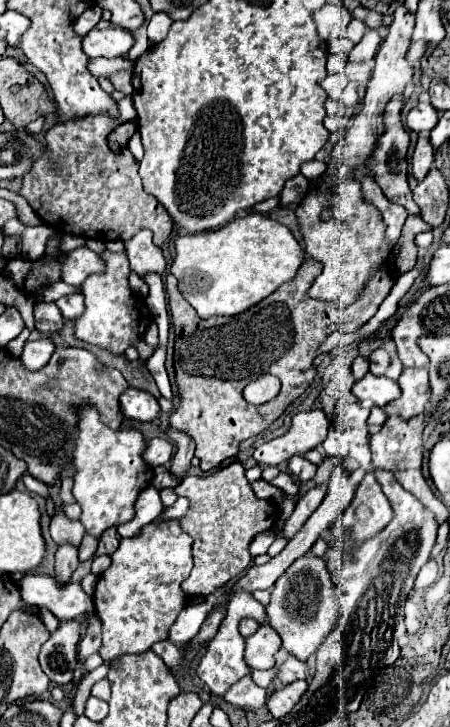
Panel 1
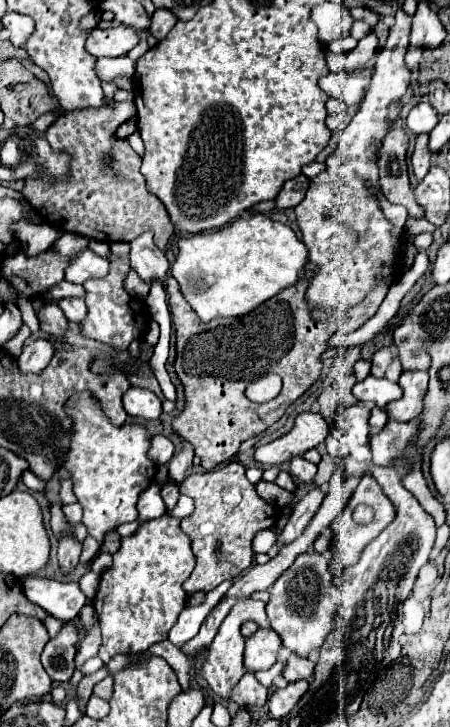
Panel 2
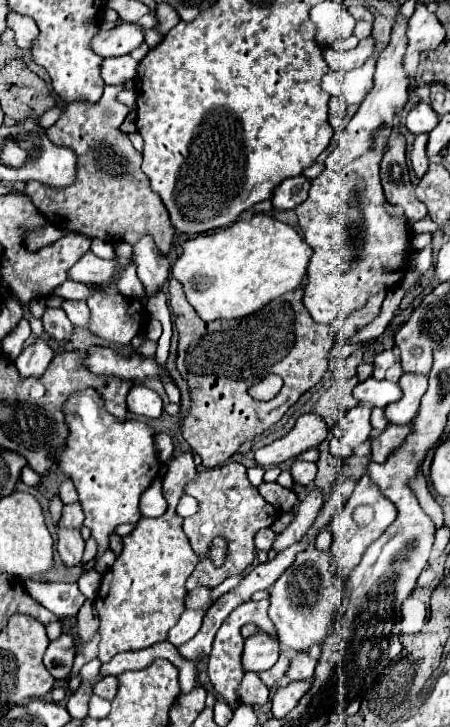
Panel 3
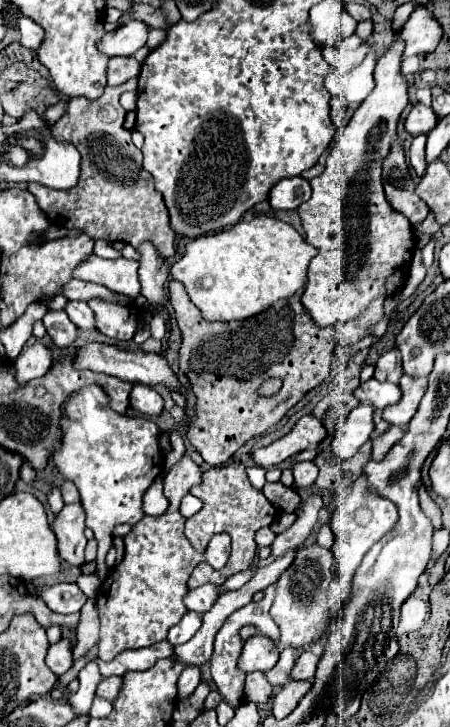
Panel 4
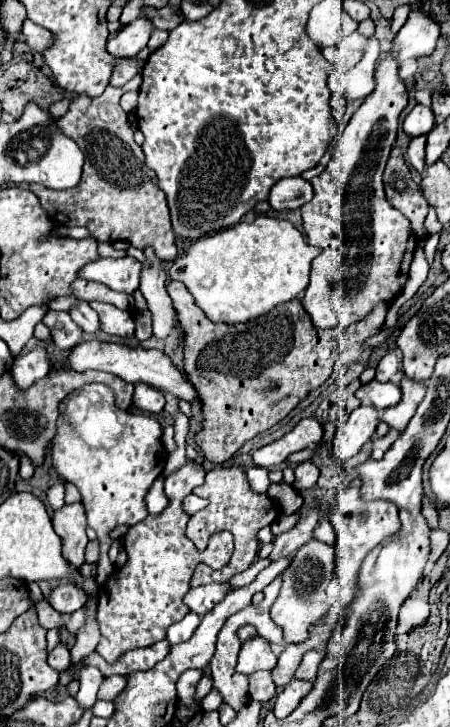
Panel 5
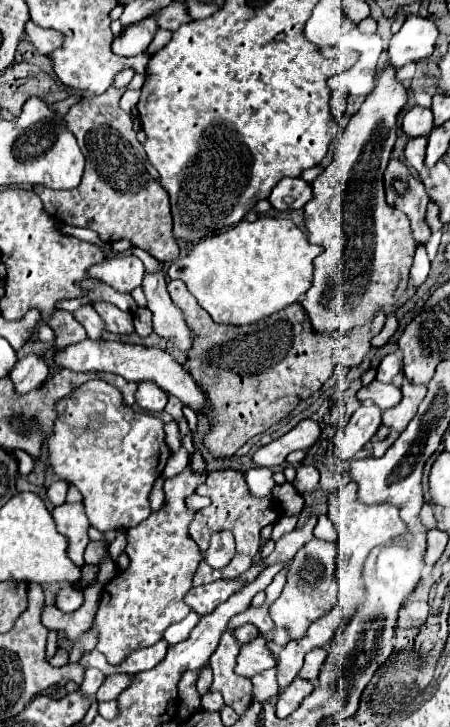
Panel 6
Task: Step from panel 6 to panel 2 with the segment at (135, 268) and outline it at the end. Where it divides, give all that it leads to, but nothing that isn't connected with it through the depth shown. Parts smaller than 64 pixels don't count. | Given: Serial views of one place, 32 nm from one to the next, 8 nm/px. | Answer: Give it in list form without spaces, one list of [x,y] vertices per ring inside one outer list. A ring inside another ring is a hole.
[[[84,250],[76,260],[66,268],[66,280],[74,284],[84,284],[90,278],[102,278],[110,272],[110,260],[96,256],[92,250]],[[130,268],[130,272],[126,274],[126,280],[124,280],[124,288],[126,292],[130,292],[130,296],[136,296],[136,298],[146,298],[148,296],[148,284],[144,284],[138,274]]]

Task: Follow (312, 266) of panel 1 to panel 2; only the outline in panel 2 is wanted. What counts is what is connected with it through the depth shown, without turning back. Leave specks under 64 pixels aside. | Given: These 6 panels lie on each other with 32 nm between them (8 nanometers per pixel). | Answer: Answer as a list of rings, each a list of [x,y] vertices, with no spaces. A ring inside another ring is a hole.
[[[306,266],[306,272],[304,272],[304,278],[300,278],[300,282],[292,288],[286,288],[284,292],[280,292],[278,296],[270,298],[266,302],[266,308],[258,308],[242,318],[216,318],[216,320],[210,320],[210,322],[202,322],[198,320],[198,314],[190,308],[190,304],[184,300],[182,296],[182,290],[178,288],[178,282],[168,276],[166,278],[166,294],[170,296],[168,298],[168,304],[170,304],[170,314],[172,314],[172,324],[176,328],[176,372],[186,388],[186,408],[174,418],[174,428],[176,432],[186,438],[192,446],[194,446],[194,452],[200,456],[202,460],[202,466],[206,470],[212,470],[216,468],[218,464],[226,462],[228,458],[232,458],[238,450],[238,446],[264,432],[266,428],[270,428],[276,420],[280,420],[286,412],[286,408],[290,404],[294,404],[322,374],[322,354],[328,350],[328,342],[330,338],[336,334],[336,330],[344,330],[344,332],[352,332],[352,326],[354,330],[358,330],[362,324],[366,324],[376,312],[378,312],[378,306],[382,304],[386,292],[388,292],[388,286],[382,282],[378,284],[378,288],[374,292],[370,292],[362,306],[358,304],[354,308],[354,312],[346,312],[346,314],[336,314],[332,316],[328,322],[320,322],[320,320],[314,320],[312,314],[310,314],[310,306],[306,304],[304,300],[304,292],[306,292],[306,286],[308,286],[308,278],[310,278],[310,268]],[[268,372],[276,372],[280,378],[282,378],[282,392],[270,400],[270,402],[264,402],[264,404],[256,404],[256,402],[250,402],[244,394],[246,386],[258,378],[262,378],[264,374]]]

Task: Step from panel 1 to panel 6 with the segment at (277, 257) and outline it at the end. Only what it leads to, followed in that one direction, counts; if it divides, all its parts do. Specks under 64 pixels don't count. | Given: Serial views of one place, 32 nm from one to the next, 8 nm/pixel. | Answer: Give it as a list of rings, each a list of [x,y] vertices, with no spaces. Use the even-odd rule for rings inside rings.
[[[260,216],[260,220],[256,222],[242,220],[240,224],[222,234],[200,240],[188,252],[188,256],[178,258],[170,264],[168,274],[170,280],[186,282],[192,296],[212,316],[214,322],[242,326],[264,320],[266,316],[272,316],[274,312],[280,312],[282,308],[298,302],[310,288],[310,280],[314,274],[314,258],[318,254],[322,254],[322,248],[310,244],[308,236],[292,220]]]

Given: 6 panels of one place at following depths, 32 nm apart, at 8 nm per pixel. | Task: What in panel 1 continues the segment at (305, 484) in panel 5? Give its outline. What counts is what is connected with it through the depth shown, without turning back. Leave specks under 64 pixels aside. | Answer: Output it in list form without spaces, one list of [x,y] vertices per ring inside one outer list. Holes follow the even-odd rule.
[[[294,456],[290,462],[288,462],[288,470],[290,474],[298,480],[298,482],[308,482],[314,478],[316,474],[316,466],[312,462],[308,462],[306,458],[302,456]]]

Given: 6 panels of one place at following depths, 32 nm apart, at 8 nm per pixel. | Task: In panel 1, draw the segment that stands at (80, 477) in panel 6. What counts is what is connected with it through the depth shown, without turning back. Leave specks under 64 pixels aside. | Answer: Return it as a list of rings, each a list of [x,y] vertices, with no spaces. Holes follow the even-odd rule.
[[[82,404],[82,406],[72,406],[72,410],[78,414],[78,436],[74,440],[74,452],[70,460],[70,468],[74,470],[74,498],[82,506],[82,516],[80,522],[84,524],[86,532],[100,538],[108,528],[130,522],[136,516],[134,504],[138,494],[150,486],[150,478],[154,474],[154,468],[142,458],[146,450],[146,438],[140,430],[136,428],[120,428],[120,430],[110,430],[108,424],[100,420],[100,412],[94,410],[94,404]]]

